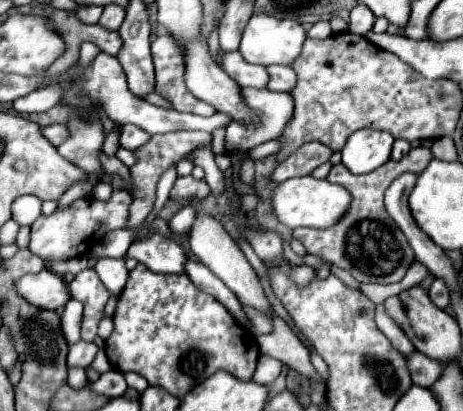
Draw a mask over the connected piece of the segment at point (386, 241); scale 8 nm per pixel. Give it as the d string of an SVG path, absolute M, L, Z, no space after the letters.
M425 146L411 148L401 160L389 160L381 168L377 168L371 174L351 174L343 164L337 164L331 168L327 180L333 184L339 184L347 188L353 196L353 204L349 212L327 230L313 230L313 228L297 228L293 230L293 238L297 238L309 254L317 254L331 264L347 270L355 280L363 284L395 284L401 282L407 274L409 266L417 260L413 248L405 240L405 234L397 228L397 224L391 220L391 216L385 212L383 206L383 192L387 186L401 176L407 170L423 170L429 160L433 158L431 150Z

